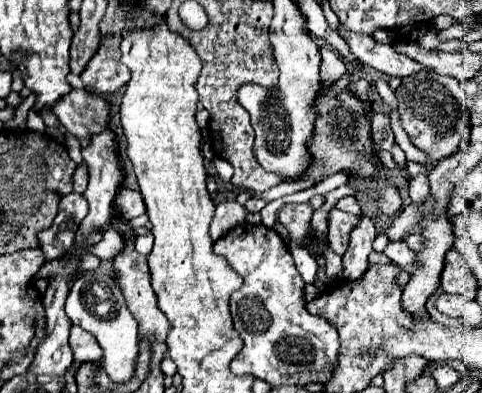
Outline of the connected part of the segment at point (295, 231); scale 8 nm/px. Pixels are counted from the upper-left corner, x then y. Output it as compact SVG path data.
M288 203L280 209L278 221L288 229L292 241L306 249L312 257L320 257L324 249L316 245L316 237L312 233L310 221L312 221L312 207L308 203Z

